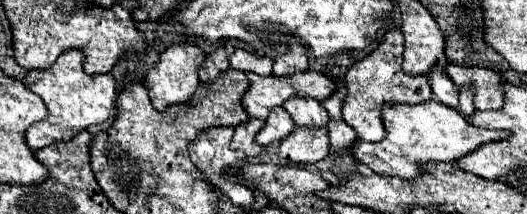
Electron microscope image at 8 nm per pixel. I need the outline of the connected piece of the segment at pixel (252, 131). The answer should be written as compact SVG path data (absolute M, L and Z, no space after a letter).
M249 118L245 124L239 124L235 128L235 136L231 140L231 148L233 150L243 150L247 156L257 156L263 146L259 146L255 142L255 134L263 128L263 120L255 120L255 118Z

